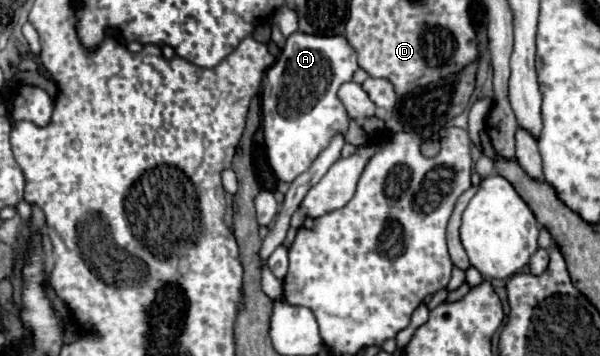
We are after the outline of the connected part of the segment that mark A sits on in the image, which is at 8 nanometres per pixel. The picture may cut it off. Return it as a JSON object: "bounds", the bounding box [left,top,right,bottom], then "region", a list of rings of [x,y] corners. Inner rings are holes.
{"bounds":[261,32,357,182],"region":[[[295,32],[287,38],[287,44],[279,54],[277,62],[265,74],[261,94],[267,158],[279,180],[293,182],[301,172],[305,172],[311,166],[315,156],[319,156],[319,152],[331,142],[331,136],[335,136],[337,132],[347,132],[349,116],[341,100],[337,98],[337,90],[341,84],[351,82],[357,68],[357,54],[343,36],[309,36],[303,32]]]}

